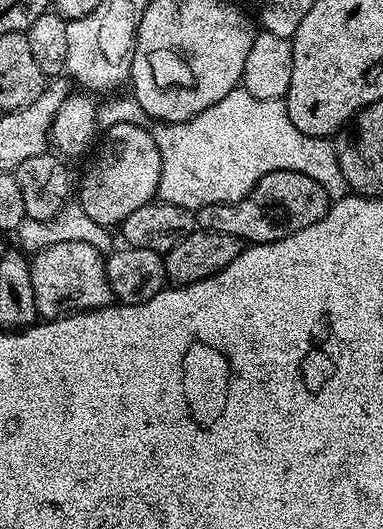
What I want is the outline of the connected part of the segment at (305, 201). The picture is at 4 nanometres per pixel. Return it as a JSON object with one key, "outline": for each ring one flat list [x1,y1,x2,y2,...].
{"outline":[[278,170,272,174,264,174,264,178,256,182,254,189,243,200,197,209,196,224,199,229,232,234,236,239,250,244,267,244,296,234,296,230,304,230,304,226,312,226,312,222,320,222,320,218,326,216,331,203,324,186,308,178,308,174]]}

